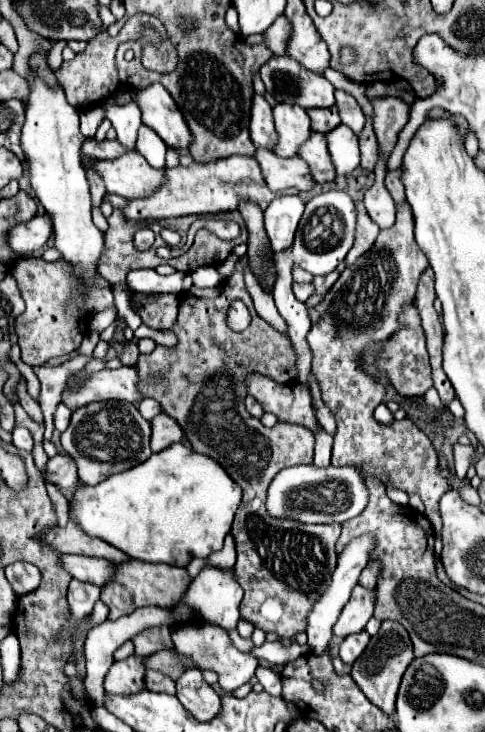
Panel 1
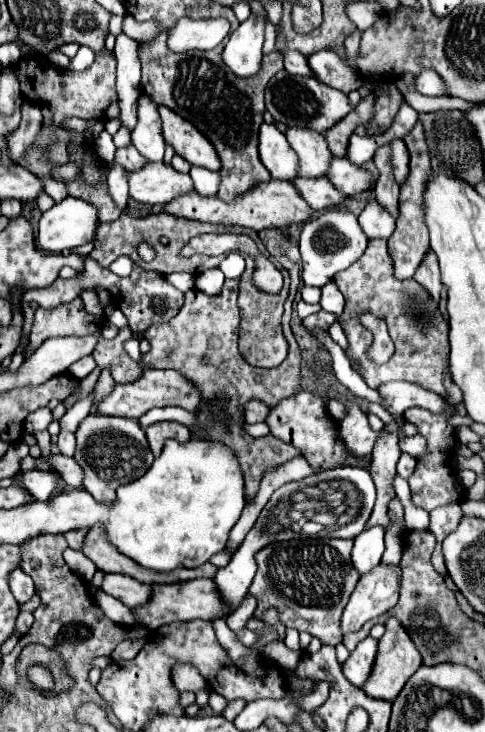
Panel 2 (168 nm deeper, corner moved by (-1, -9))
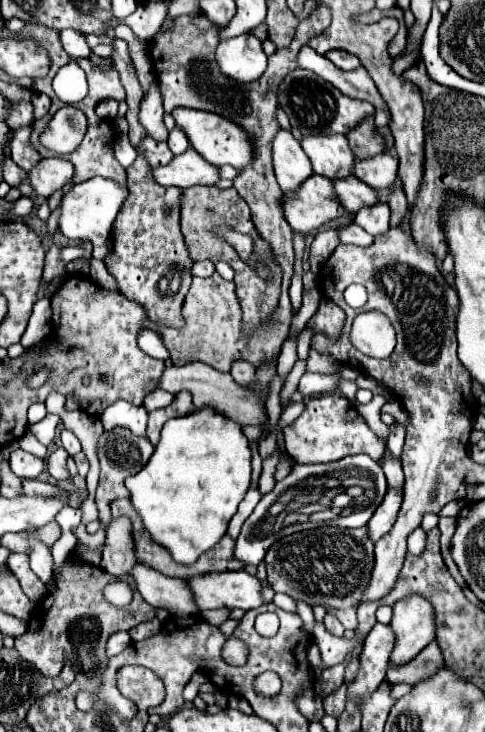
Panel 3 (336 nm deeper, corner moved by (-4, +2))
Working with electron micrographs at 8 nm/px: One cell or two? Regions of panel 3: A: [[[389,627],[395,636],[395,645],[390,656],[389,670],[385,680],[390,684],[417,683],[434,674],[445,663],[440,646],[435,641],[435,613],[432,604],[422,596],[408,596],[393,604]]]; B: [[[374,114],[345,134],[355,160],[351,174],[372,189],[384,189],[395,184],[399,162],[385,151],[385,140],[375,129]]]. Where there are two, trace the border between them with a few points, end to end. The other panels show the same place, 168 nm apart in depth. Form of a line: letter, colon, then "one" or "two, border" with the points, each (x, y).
A: two, border (434, 640), (411, 661), (389, 668)
B: two, border (383, 152), (367, 158), (355, 159)

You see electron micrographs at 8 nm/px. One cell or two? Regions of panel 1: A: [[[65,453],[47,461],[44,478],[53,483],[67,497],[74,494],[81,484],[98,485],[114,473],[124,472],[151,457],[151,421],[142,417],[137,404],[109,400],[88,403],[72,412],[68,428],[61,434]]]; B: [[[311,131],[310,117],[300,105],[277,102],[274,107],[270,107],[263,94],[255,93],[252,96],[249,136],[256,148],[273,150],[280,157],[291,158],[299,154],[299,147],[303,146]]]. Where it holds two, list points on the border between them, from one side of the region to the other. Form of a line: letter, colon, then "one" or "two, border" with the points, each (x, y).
A: two, border (65, 453), (75, 462), (77, 475), (81, 483)
B: two, border (272, 107), (272, 120), (276, 135), (275, 143), (272, 146), (273, 149)

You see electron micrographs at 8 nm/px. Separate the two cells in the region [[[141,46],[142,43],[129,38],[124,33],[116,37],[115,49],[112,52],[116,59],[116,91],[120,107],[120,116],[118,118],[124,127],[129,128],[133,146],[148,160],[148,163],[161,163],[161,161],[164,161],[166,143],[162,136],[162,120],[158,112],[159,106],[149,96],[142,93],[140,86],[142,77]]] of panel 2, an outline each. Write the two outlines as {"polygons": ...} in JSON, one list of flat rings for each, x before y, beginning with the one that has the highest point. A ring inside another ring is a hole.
{"polygons":[[[121,33,116,37,113,55,116,59,116,91,120,116,124,127,132,128,137,124,138,98,142,96,140,86,142,64,140,62,140,47,142,43]],[[142,94,138,98,137,124,131,131,133,146,148,163,164,161,166,143,162,136,162,120,158,108,154,100]]]}

